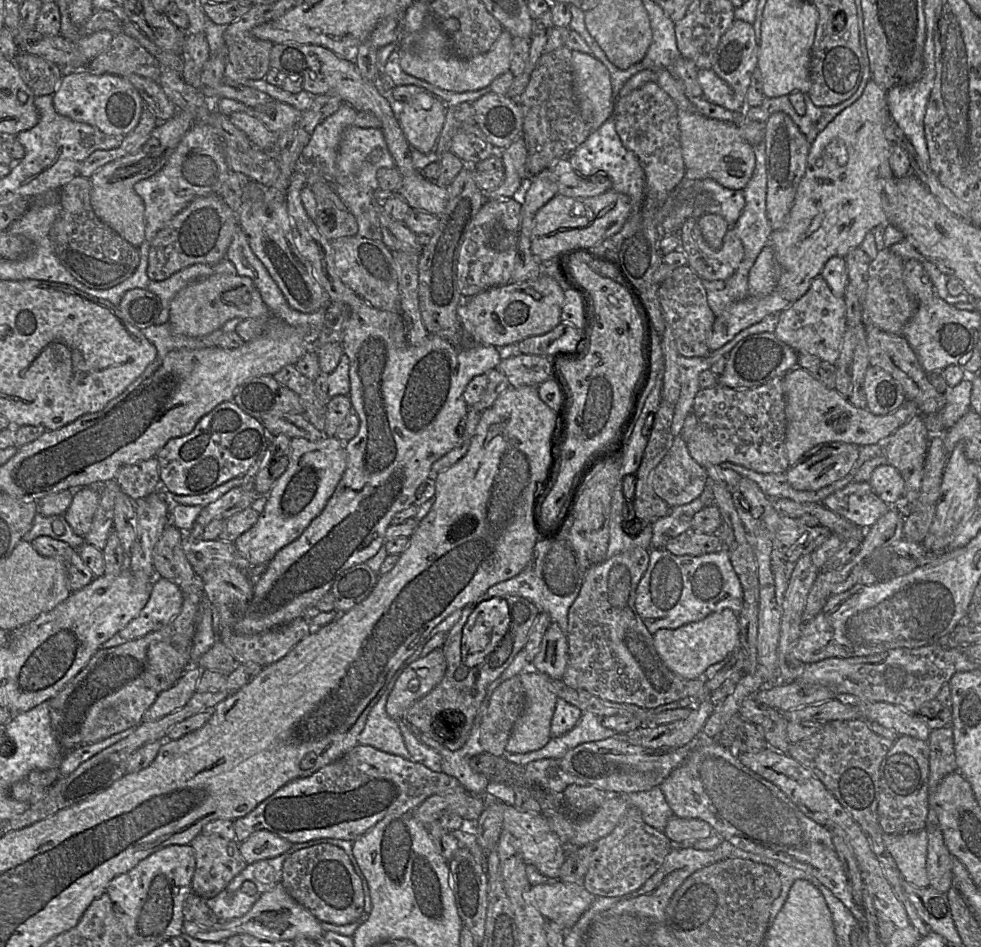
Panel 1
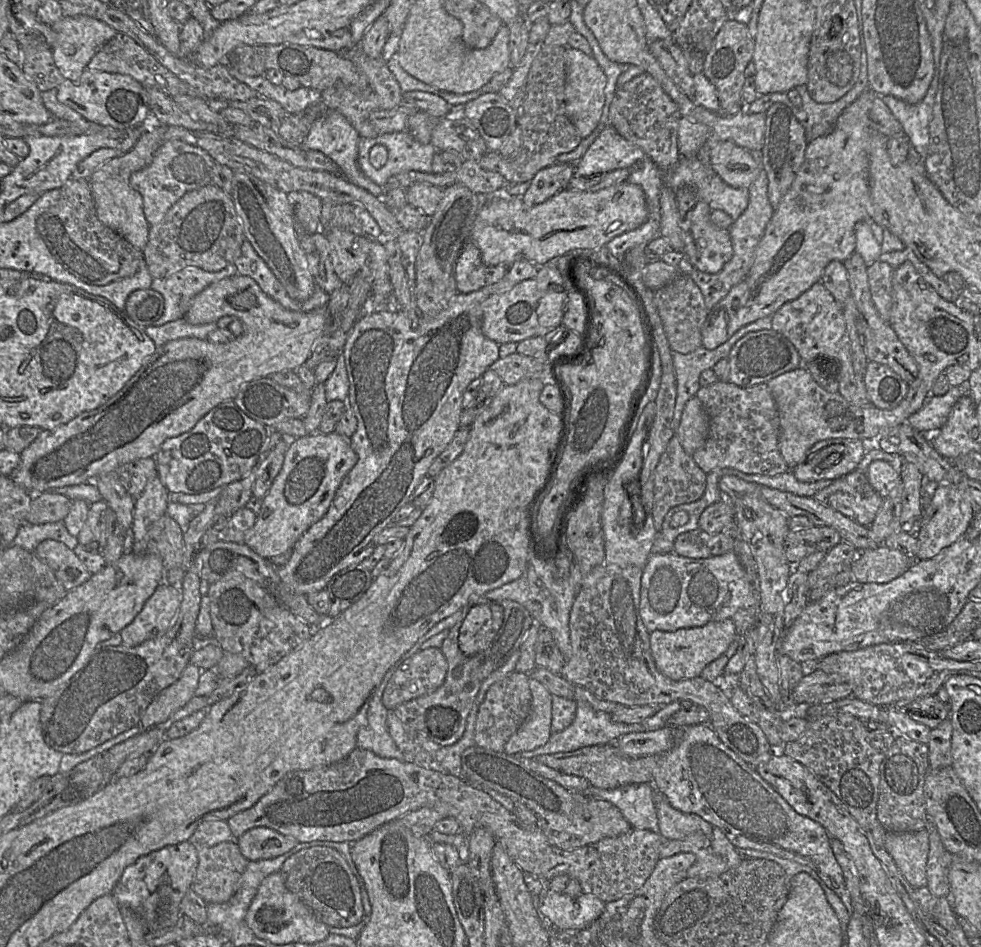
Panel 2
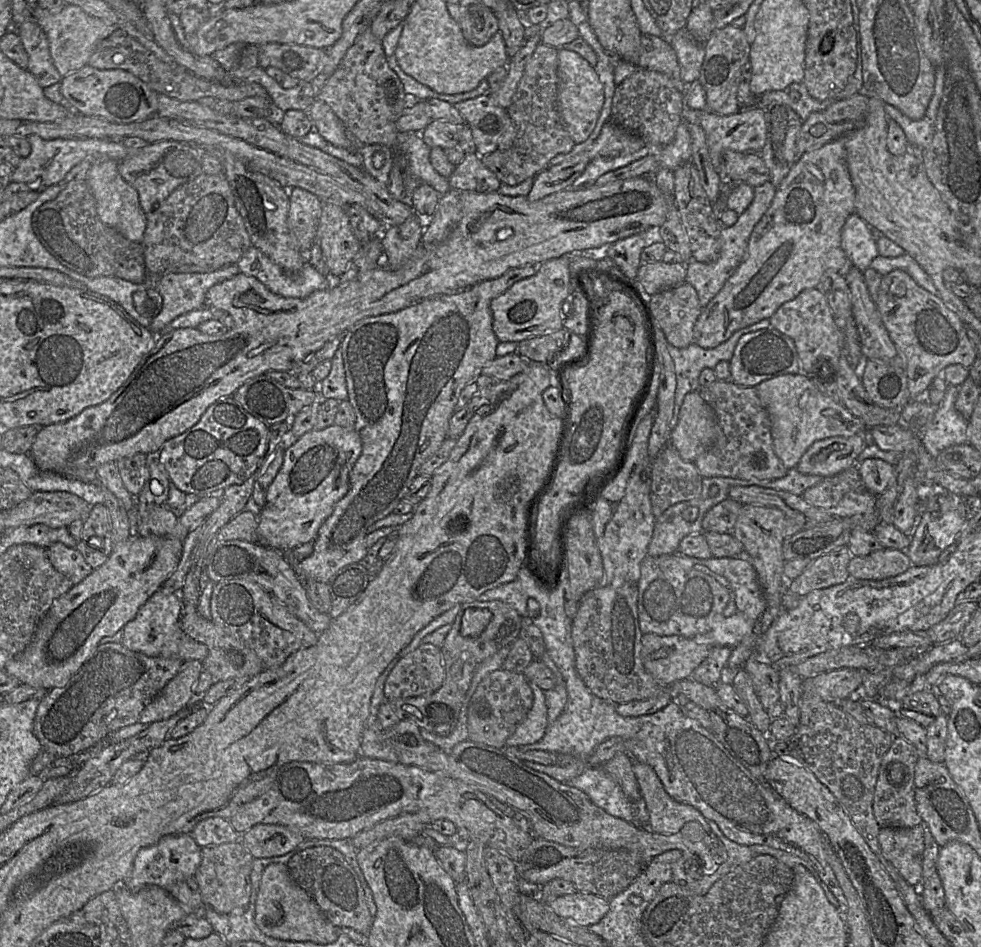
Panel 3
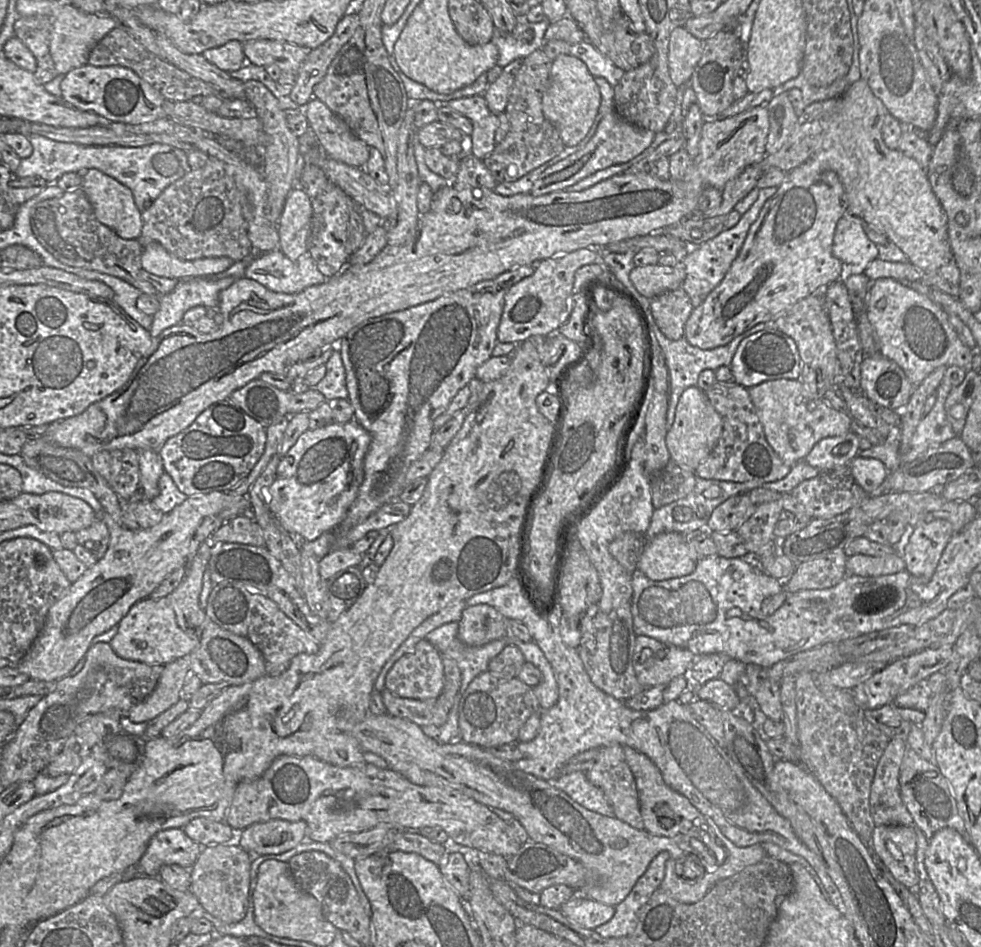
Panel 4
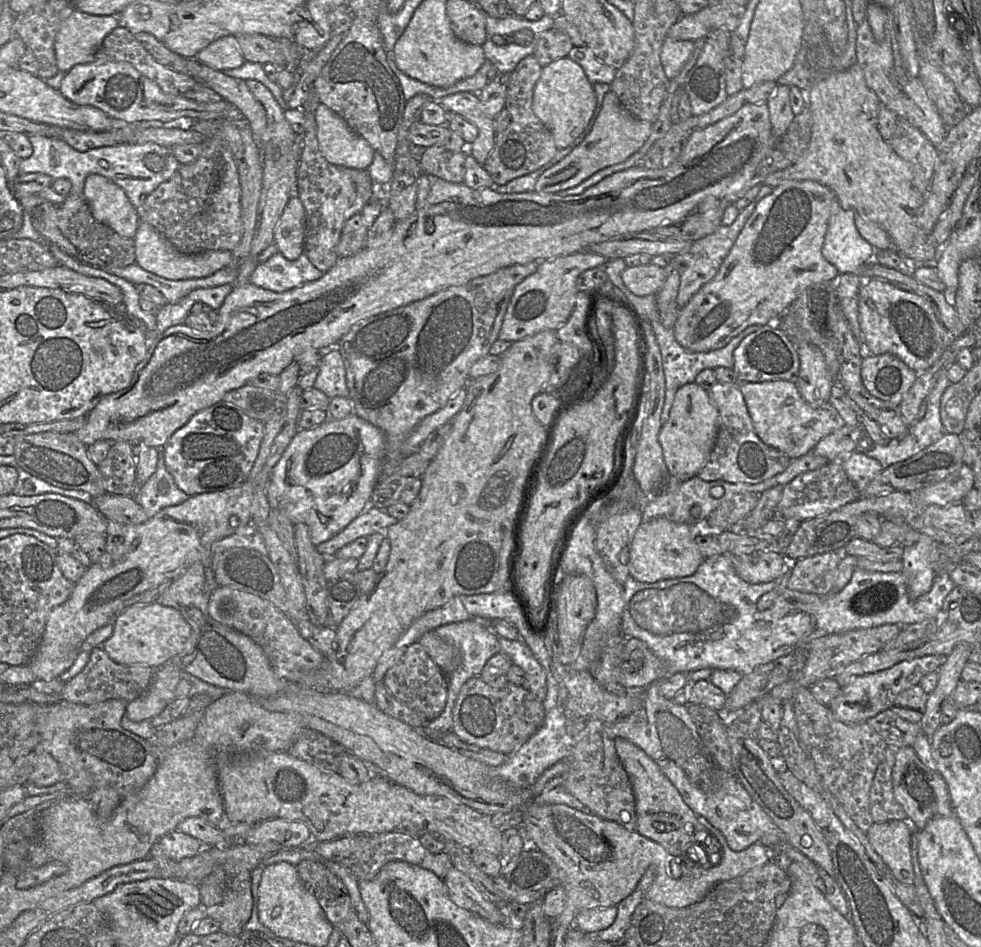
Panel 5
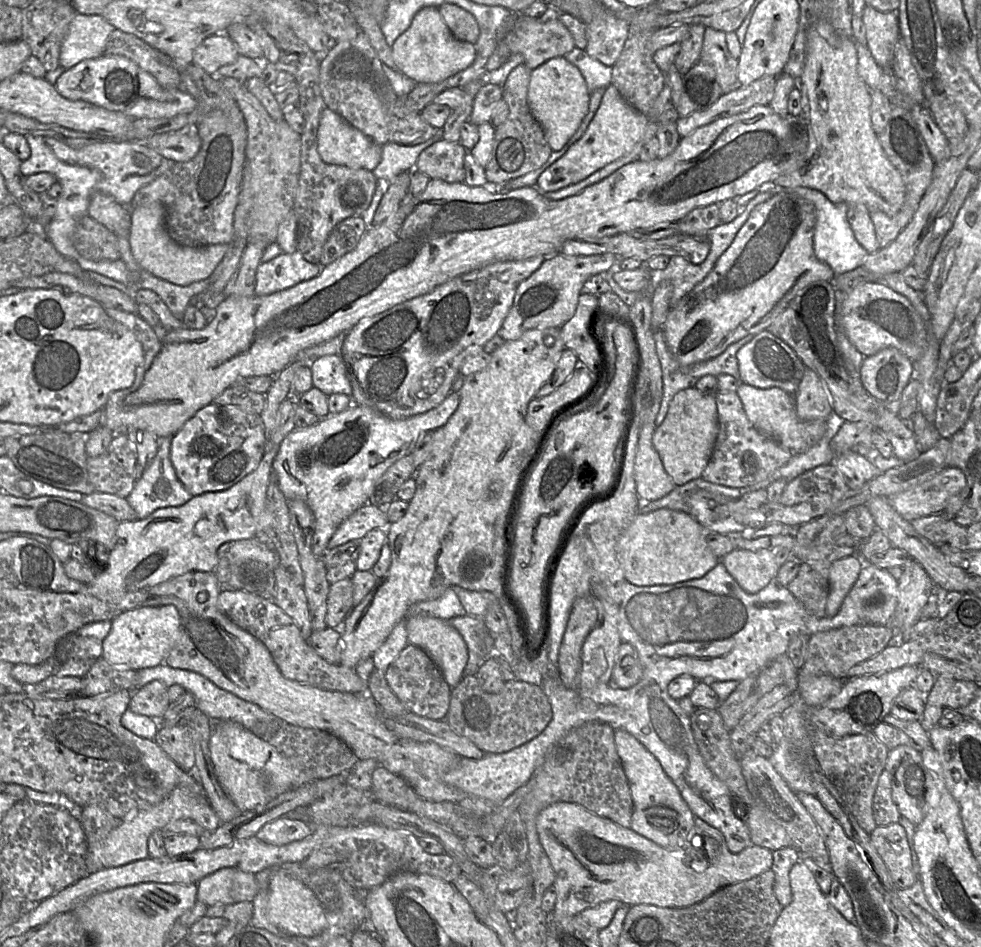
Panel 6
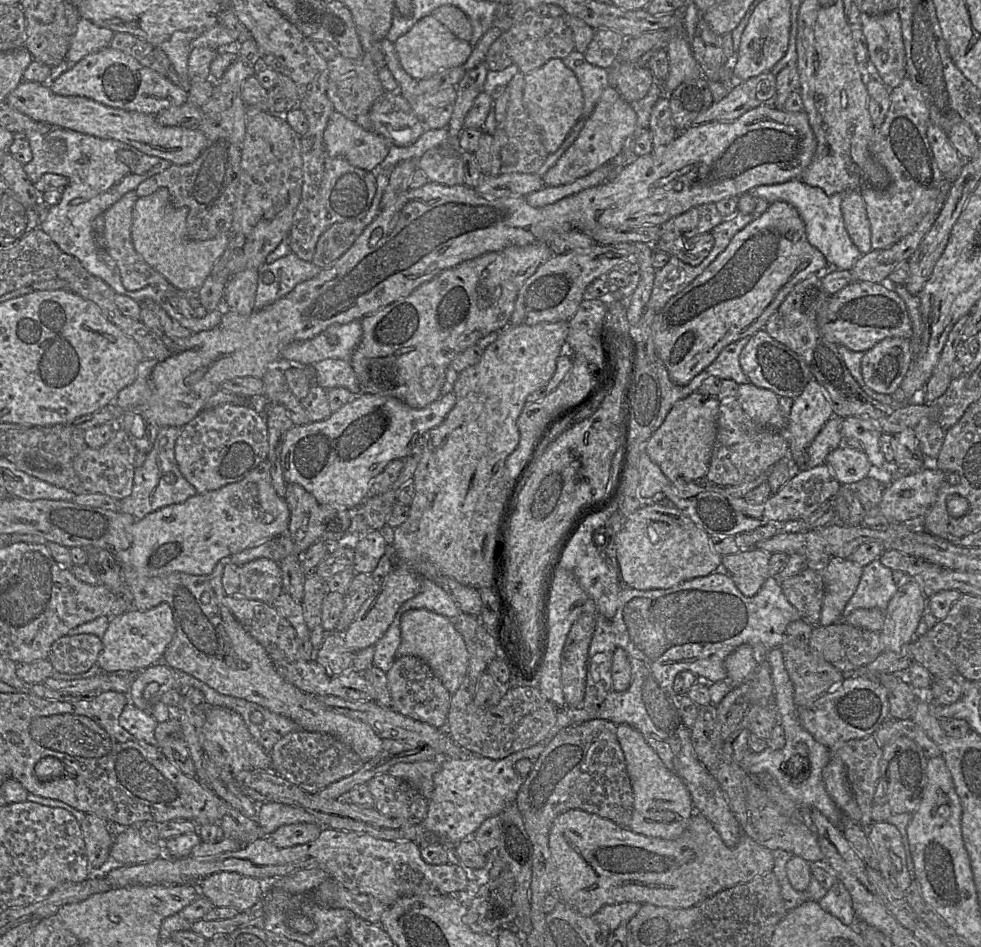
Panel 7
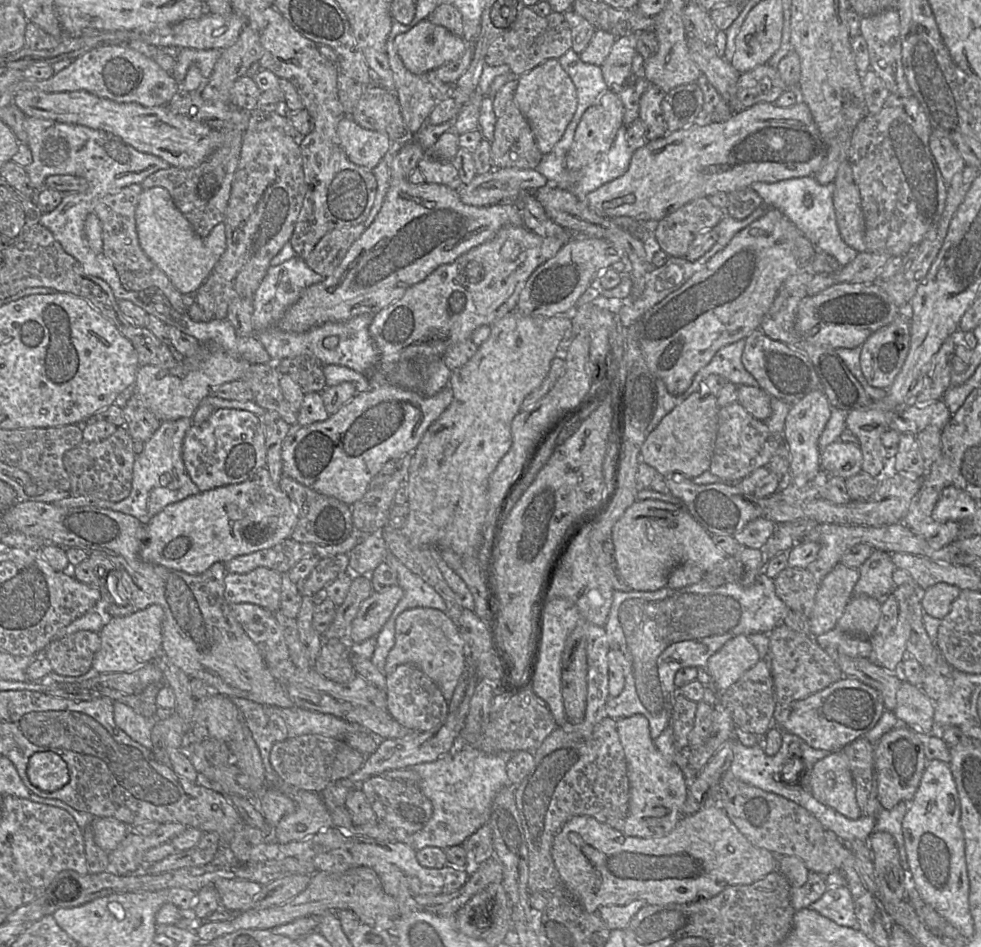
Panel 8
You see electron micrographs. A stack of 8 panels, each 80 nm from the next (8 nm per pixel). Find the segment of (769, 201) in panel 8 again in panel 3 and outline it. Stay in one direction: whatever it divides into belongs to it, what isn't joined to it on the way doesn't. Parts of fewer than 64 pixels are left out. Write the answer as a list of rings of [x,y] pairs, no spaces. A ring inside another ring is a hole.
[[[851,214],[841,231],[841,247],[853,266],[864,272],[879,253],[869,225],[857,214]]]

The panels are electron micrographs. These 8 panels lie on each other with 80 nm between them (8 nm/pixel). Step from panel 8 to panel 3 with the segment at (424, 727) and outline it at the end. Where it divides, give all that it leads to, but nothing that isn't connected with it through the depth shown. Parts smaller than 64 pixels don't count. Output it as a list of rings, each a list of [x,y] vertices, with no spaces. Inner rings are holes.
[[[421,643],[391,670],[384,685],[385,697],[391,700],[430,694],[441,687],[445,677],[441,648]]]

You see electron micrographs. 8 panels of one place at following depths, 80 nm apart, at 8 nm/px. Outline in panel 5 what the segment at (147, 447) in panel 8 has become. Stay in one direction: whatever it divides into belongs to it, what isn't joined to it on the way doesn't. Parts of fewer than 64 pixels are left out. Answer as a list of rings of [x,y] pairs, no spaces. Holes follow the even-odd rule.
[[[161,450],[156,471],[141,486],[139,493],[132,497],[150,518],[163,508],[183,503],[189,495],[177,487],[166,468]]]

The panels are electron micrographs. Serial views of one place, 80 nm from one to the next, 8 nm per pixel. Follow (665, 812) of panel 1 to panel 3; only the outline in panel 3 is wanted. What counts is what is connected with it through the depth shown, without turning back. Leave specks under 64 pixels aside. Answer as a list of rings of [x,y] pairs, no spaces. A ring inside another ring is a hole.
[[[588,767],[582,774],[565,783],[583,791],[592,803],[608,814],[637,827],[640,824],[648,827],[649,813],[643,798],[629,800],[618,783],[601,767]]]

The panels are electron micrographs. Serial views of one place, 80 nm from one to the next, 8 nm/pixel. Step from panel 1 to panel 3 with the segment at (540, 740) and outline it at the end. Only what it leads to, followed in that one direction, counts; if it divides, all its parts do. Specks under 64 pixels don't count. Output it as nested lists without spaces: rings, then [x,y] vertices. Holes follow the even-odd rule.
[[[530,683],[534,702],[525,720],[507,739],[506,746],[523,746],[540,741],[549,725],[545,691],[535,683]]]

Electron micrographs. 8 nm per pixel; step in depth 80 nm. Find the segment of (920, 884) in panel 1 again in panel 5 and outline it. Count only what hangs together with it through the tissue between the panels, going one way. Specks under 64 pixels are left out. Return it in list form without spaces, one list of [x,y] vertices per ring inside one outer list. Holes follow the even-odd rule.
[[[909,820],[873,823],[866,834],[893,876],[904,885],[914,885]]]

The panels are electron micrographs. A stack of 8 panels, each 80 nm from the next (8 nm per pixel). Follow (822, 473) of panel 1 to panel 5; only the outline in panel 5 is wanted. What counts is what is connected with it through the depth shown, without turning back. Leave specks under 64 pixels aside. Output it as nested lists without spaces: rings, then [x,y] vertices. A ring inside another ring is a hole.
[[[843,425],[840,429],[821,439],[814,452],[828,459],[829,462],[840,461],[856,449],[864,431],[861,427]]]

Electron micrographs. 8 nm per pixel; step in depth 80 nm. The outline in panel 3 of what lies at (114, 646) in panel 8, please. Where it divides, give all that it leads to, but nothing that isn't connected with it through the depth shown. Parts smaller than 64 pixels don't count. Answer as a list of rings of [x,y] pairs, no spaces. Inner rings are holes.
[[[156,591],[139,608],[134,619],[123,627],[121,644],[134,652],[143,653],[149,657],[177,657],[185,660],[202,662],[208,655],[208,648],[203,643],[195,641],[184,633],[180,627],[182,600],[180,593],[164,593]]]

